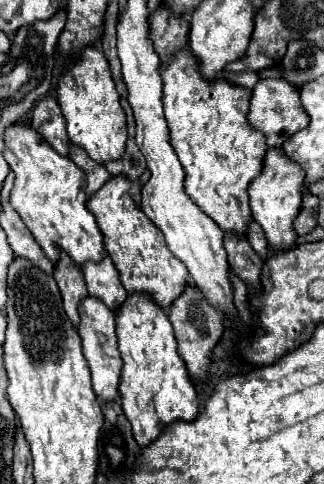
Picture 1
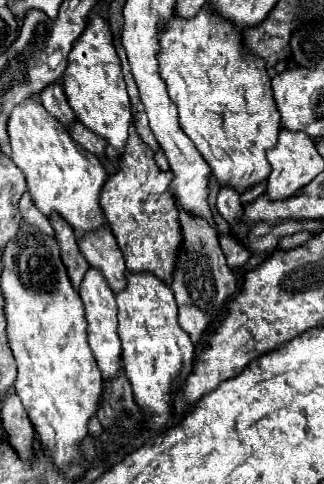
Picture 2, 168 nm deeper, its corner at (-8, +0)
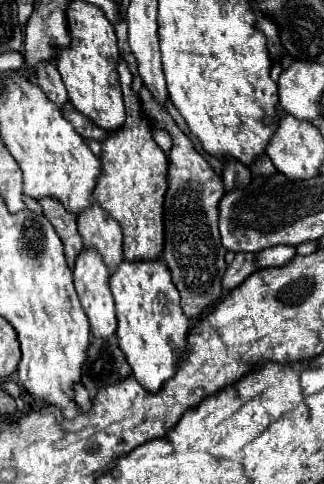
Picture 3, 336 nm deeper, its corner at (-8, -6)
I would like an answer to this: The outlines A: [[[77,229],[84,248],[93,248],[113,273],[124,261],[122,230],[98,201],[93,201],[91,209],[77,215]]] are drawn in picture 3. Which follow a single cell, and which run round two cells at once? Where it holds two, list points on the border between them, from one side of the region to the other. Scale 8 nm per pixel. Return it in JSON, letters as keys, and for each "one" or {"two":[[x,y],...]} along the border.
{"A":"one"}

